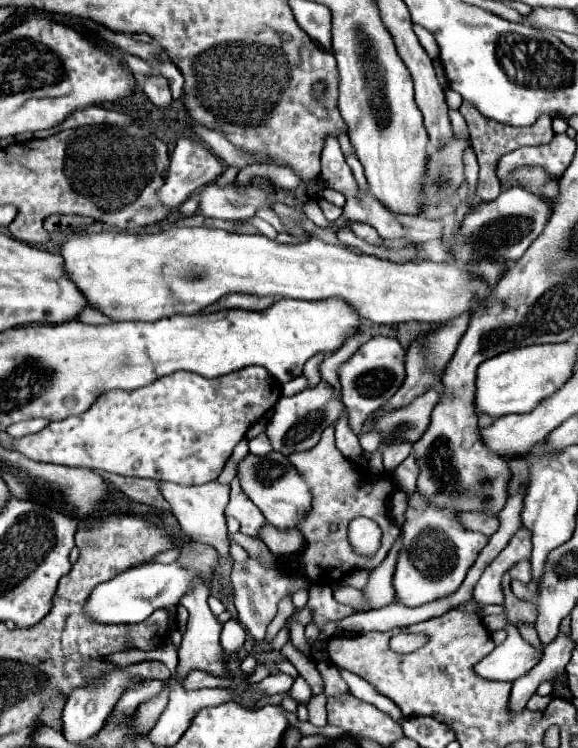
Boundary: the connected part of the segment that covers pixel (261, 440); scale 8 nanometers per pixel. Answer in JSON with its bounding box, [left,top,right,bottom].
[249,434,271,456]

